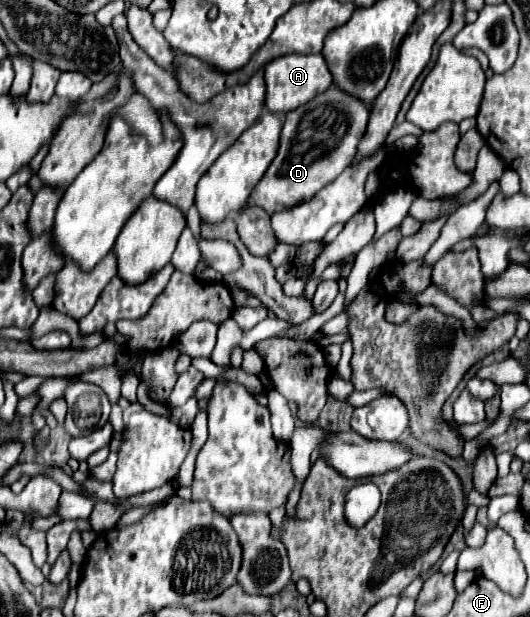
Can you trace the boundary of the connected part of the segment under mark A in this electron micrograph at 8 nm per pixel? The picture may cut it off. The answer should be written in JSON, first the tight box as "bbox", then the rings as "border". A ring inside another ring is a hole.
{"bbox":[265,54,333,112],"border":[[[289,54],[275,58],[275,62],[269,62],[265,66],[265,86],[267,86],[265,108],[269,112],[295,110],[295,106],[307,104],[311,98],[325,92],[327,86],[331,86],[331,82],[333,76],[327,68],[323,54]]]}

